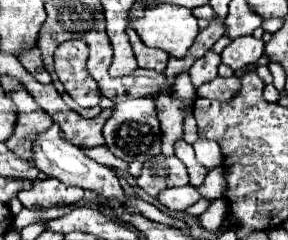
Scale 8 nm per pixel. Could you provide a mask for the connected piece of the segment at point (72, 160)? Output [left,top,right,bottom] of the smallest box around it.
[32,124,126,204]

